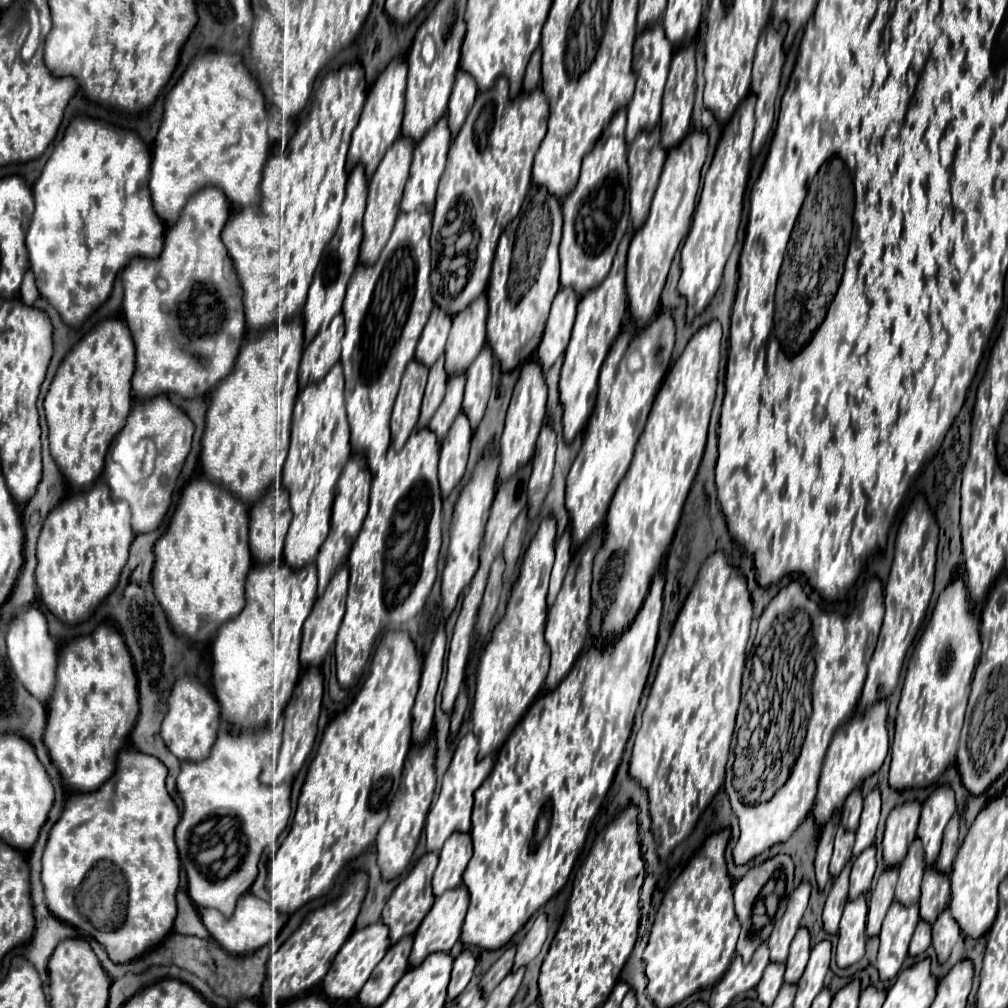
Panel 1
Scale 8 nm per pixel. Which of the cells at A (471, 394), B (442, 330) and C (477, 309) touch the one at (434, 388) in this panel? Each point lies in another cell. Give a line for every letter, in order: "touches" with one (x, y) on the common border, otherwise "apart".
A: apart
B: touches (435, 361)
C: touches (444, 367)

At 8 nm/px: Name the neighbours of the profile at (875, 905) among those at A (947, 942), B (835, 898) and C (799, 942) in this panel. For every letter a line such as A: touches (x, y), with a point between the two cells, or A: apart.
A: apart
B: apart
C: apart

